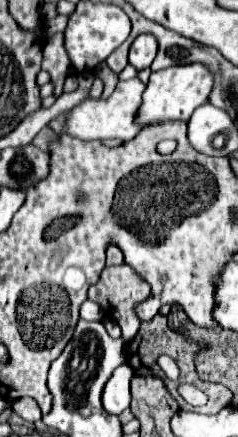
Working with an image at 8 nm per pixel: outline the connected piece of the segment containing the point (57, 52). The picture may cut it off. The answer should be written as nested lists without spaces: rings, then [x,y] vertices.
[[[54,34],[50,42],[44,46],[44,60],[42,60],[42,70],[50,74],[50,82],[54,84],[54,96],[58,98],[62,94],[62,86],[66,76],[70,74],[70,60],[66,56],[66,48],[62,44],[62,34]]]

